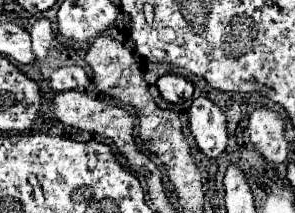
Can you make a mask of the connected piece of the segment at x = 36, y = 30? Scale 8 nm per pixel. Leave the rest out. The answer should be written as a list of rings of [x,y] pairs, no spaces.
[[[41,18],[31,28],[32,50],[36,59],[44,58],[51,47],[52,42],[57,40],[57,34],[51,28],[51,22],[47,18]]]

